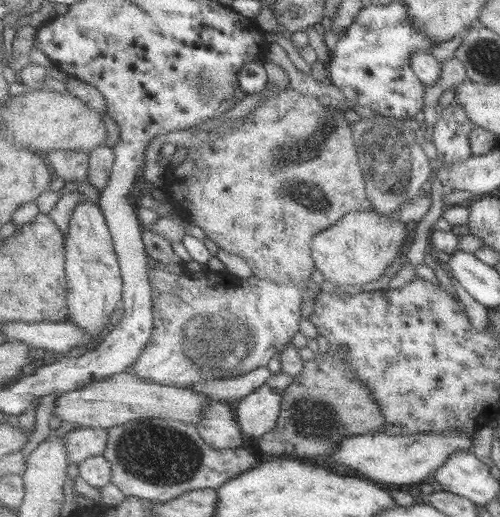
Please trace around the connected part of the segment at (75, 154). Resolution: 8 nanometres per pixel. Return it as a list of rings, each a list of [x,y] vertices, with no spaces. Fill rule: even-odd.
[[[58,149],[47,153],[47,160],[55,175],[68,181],[70,186],[88,181],[90,172],[88,152]]]

